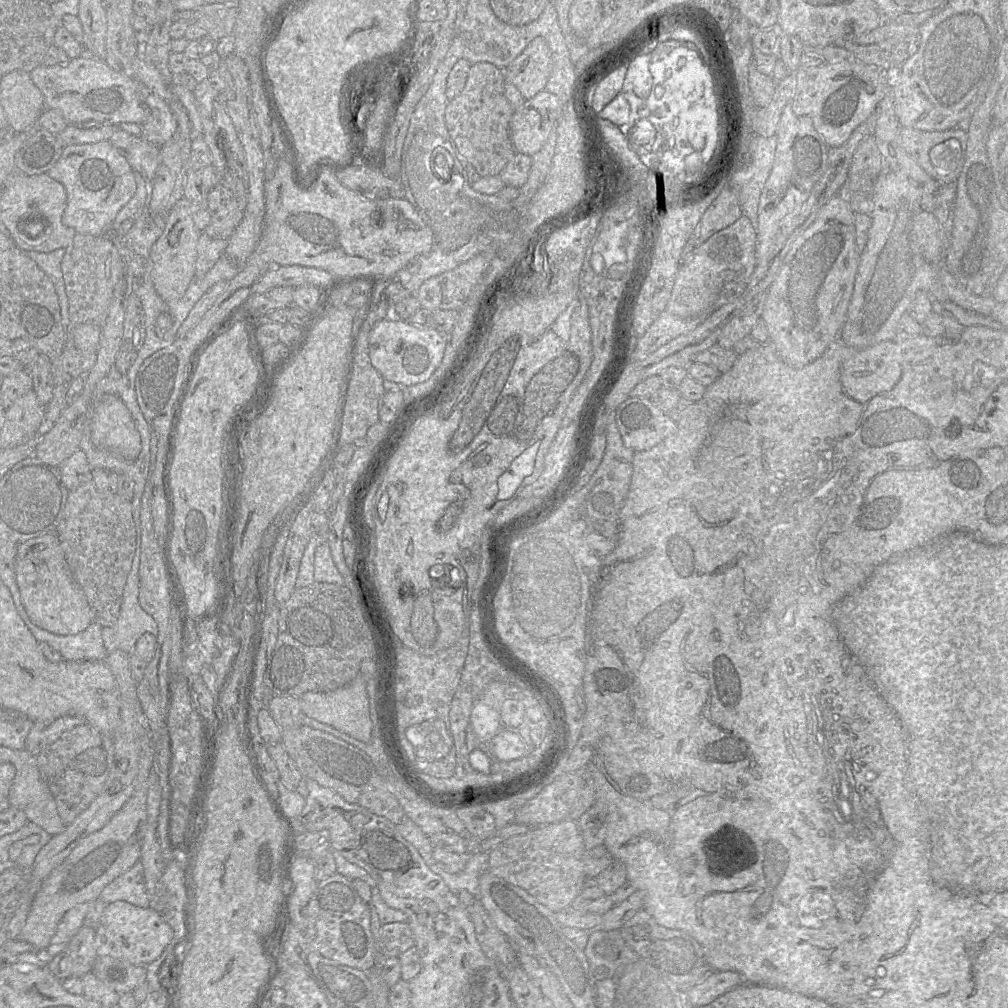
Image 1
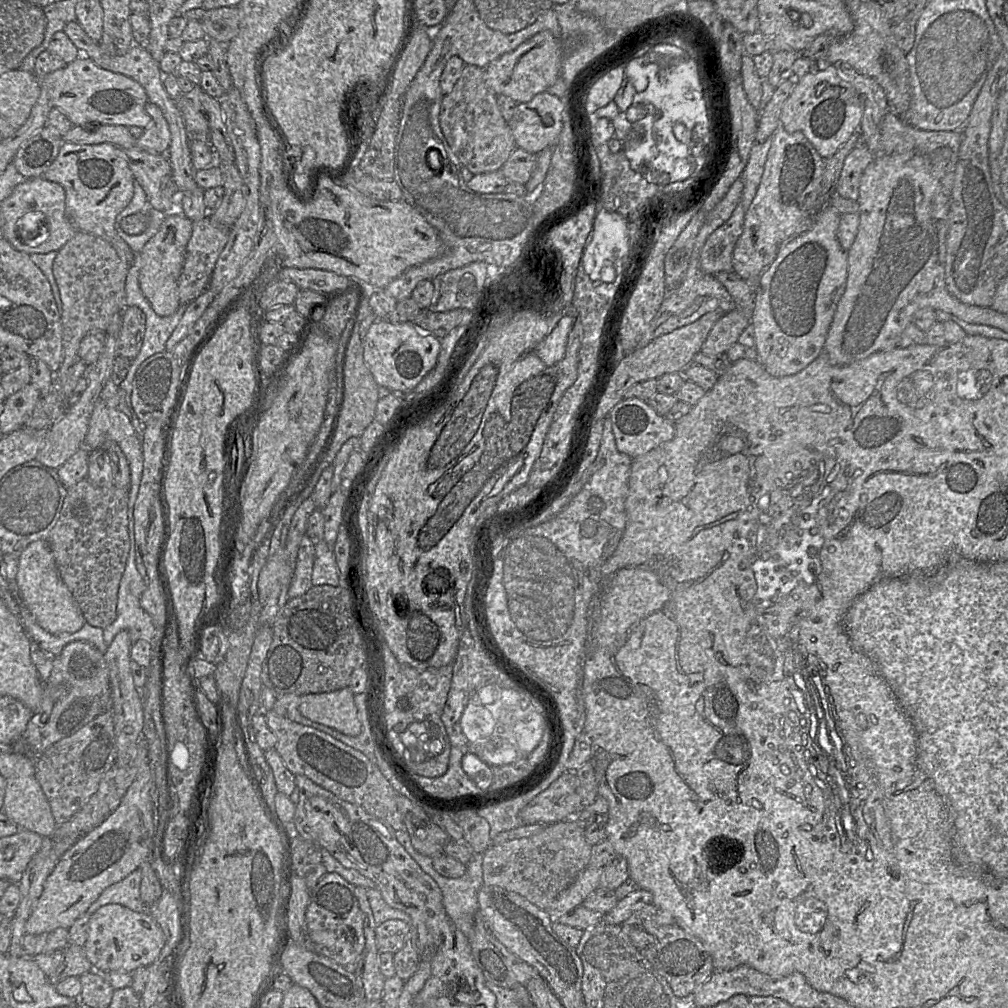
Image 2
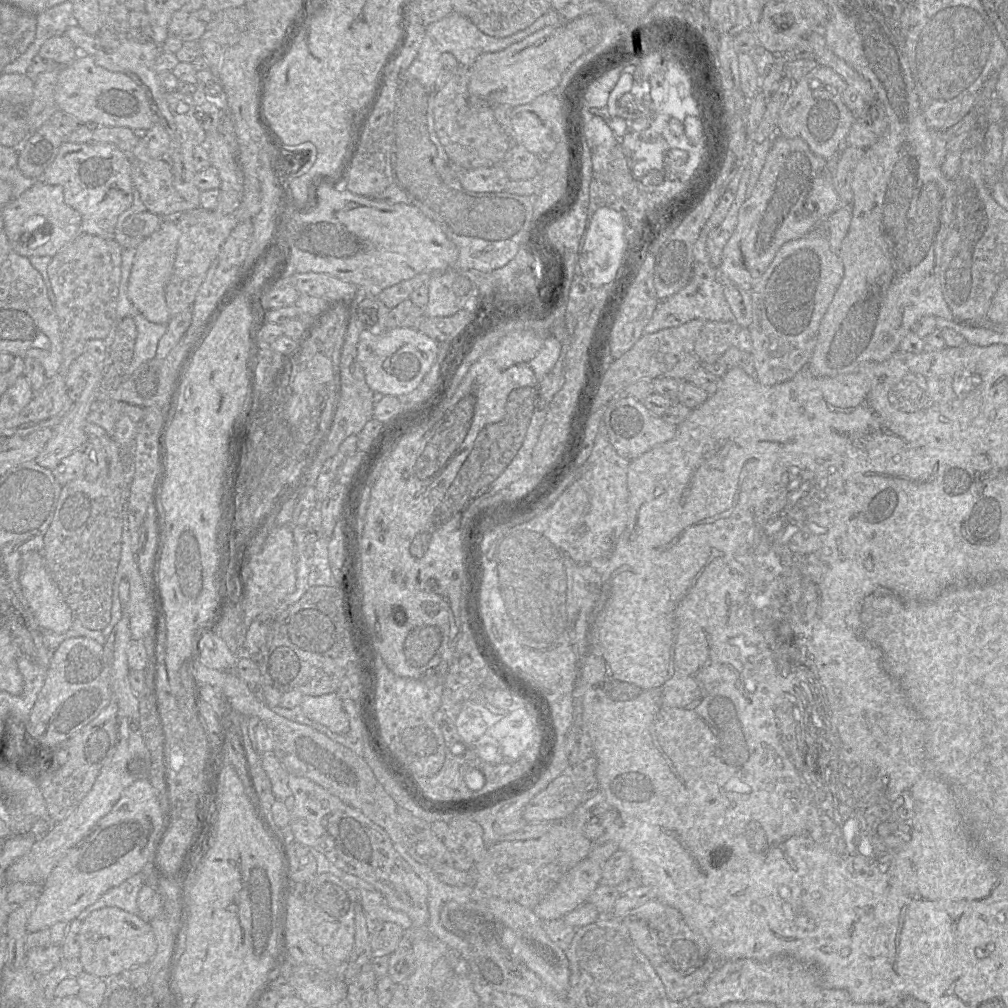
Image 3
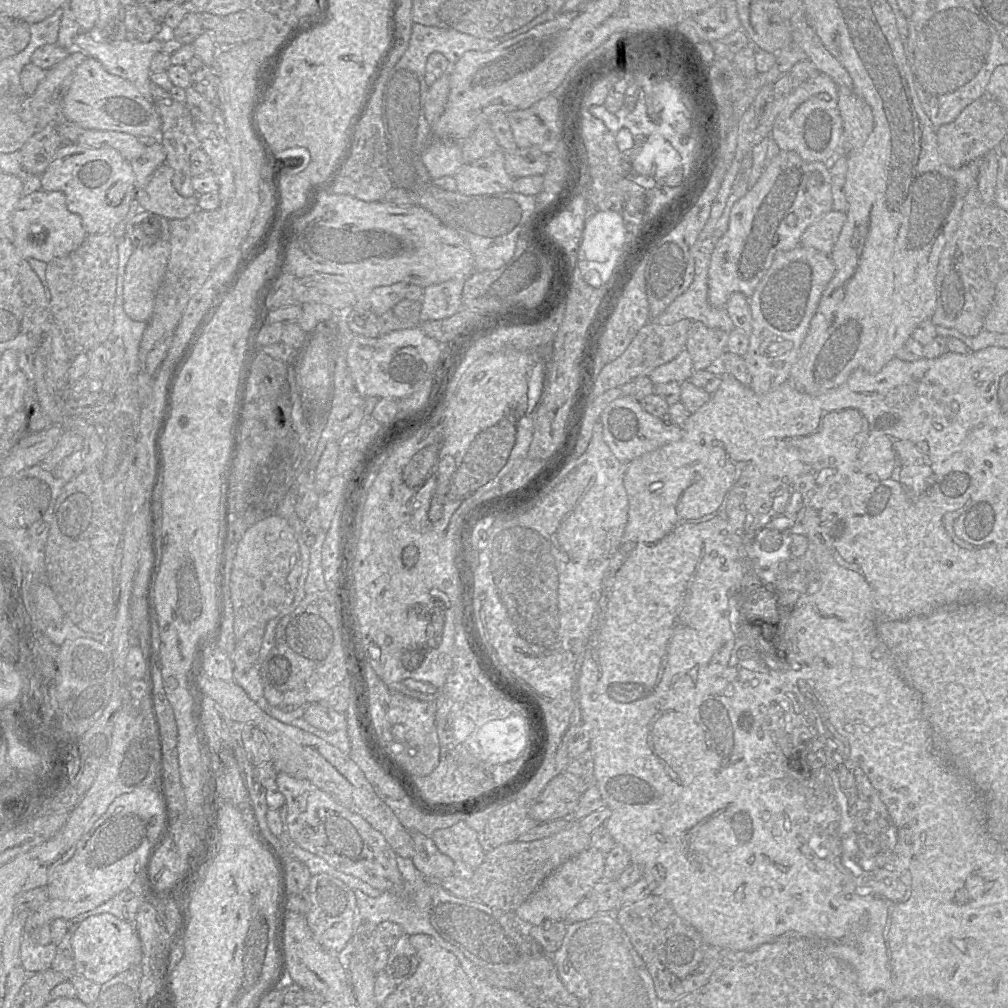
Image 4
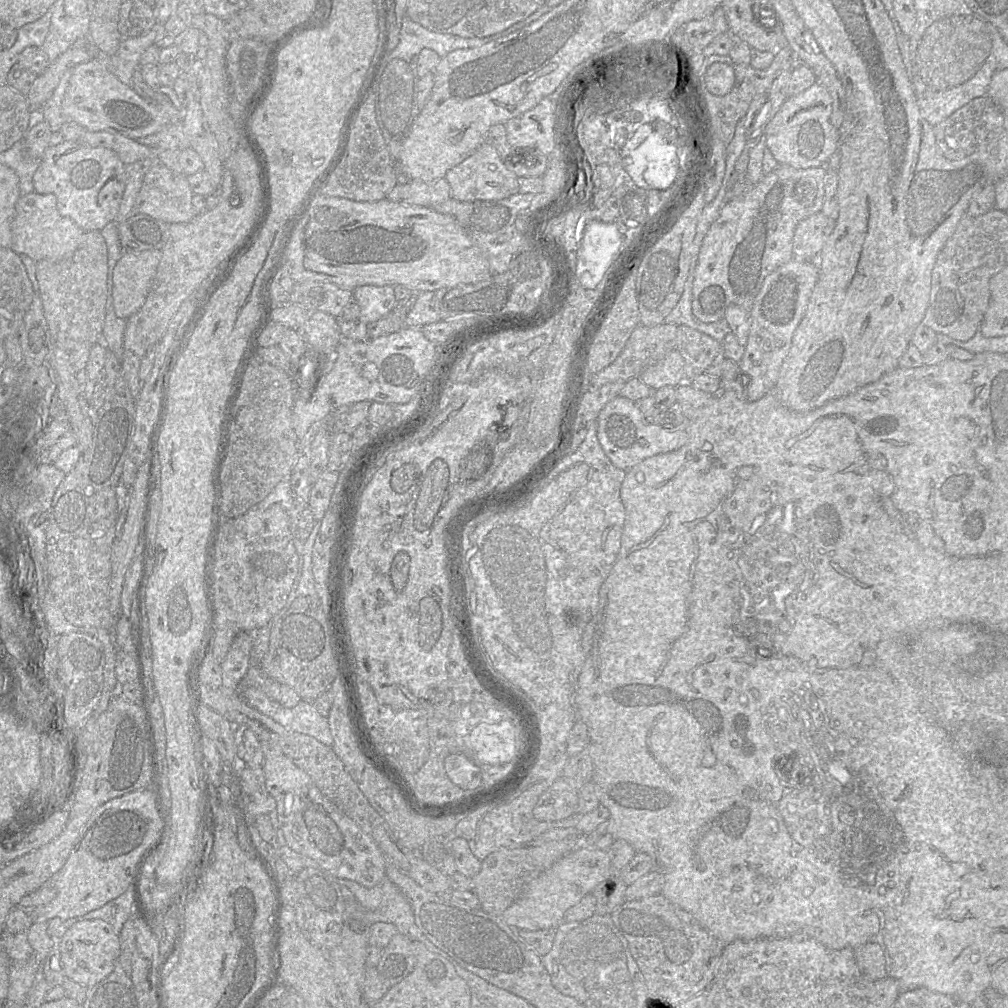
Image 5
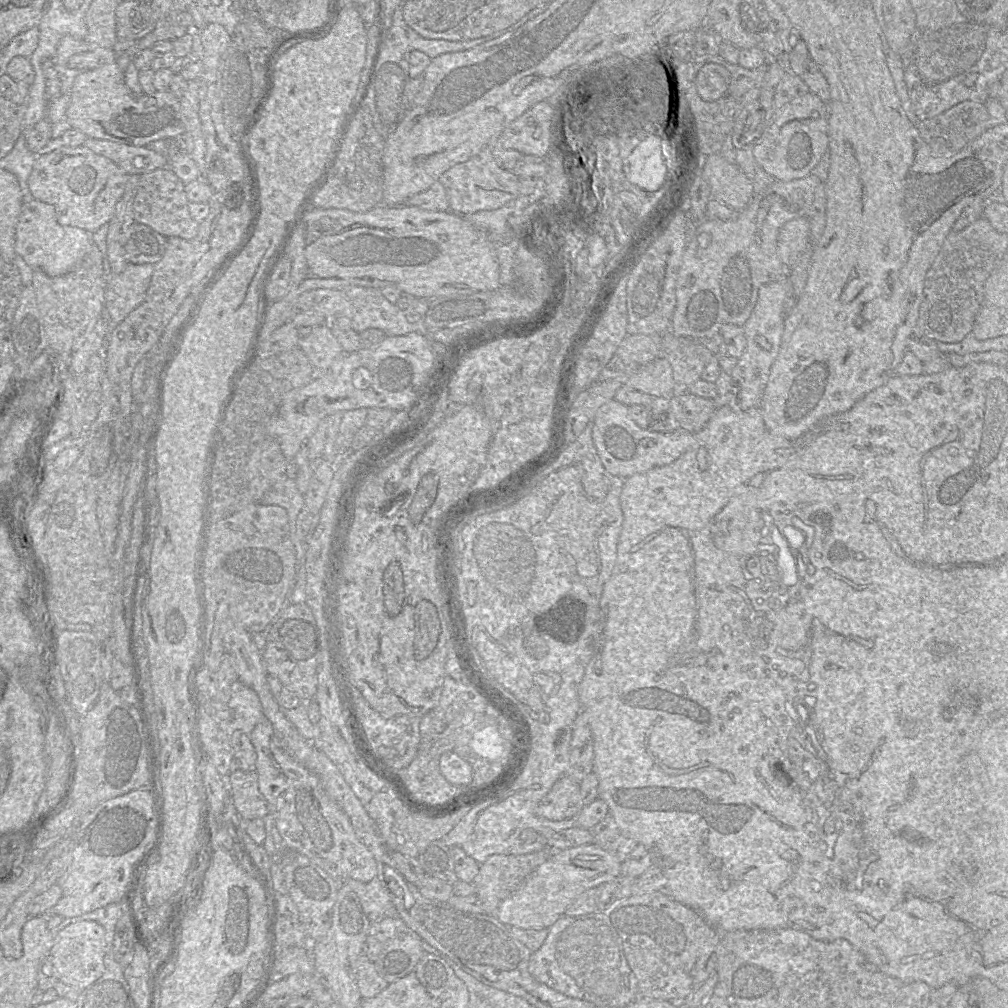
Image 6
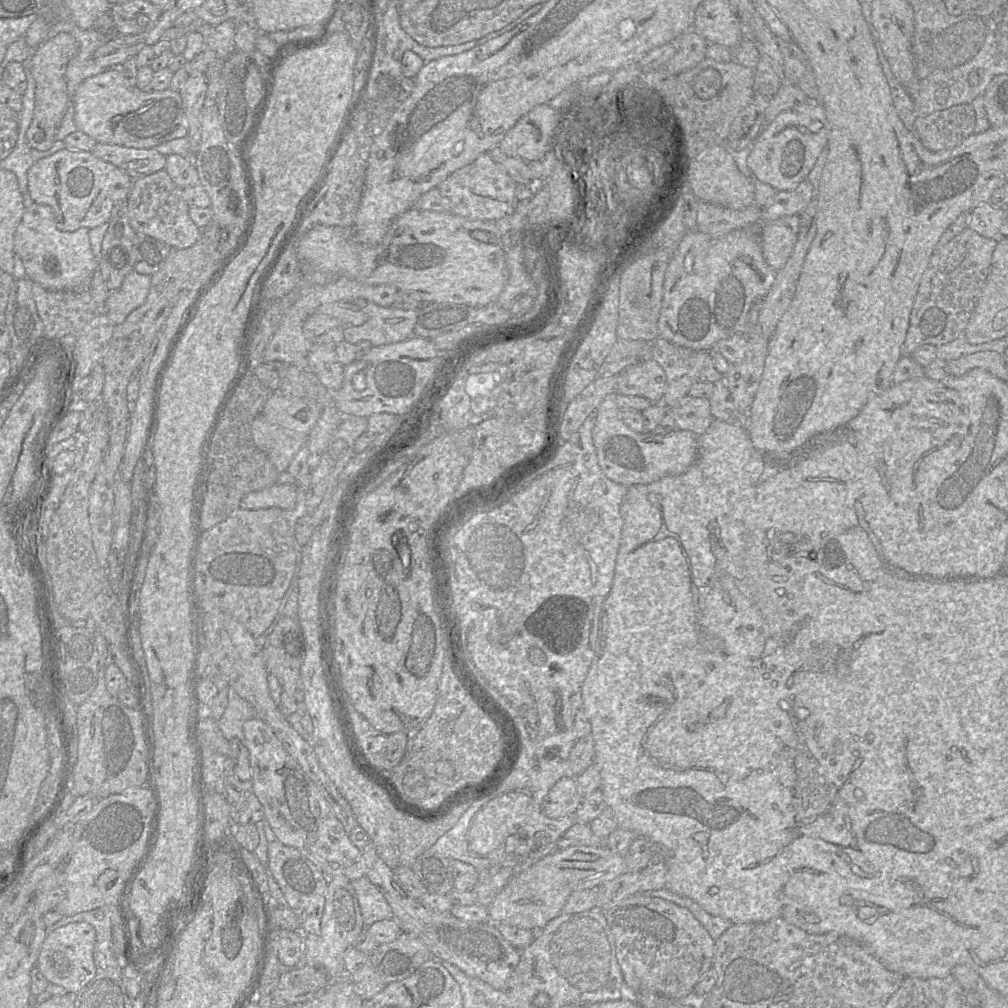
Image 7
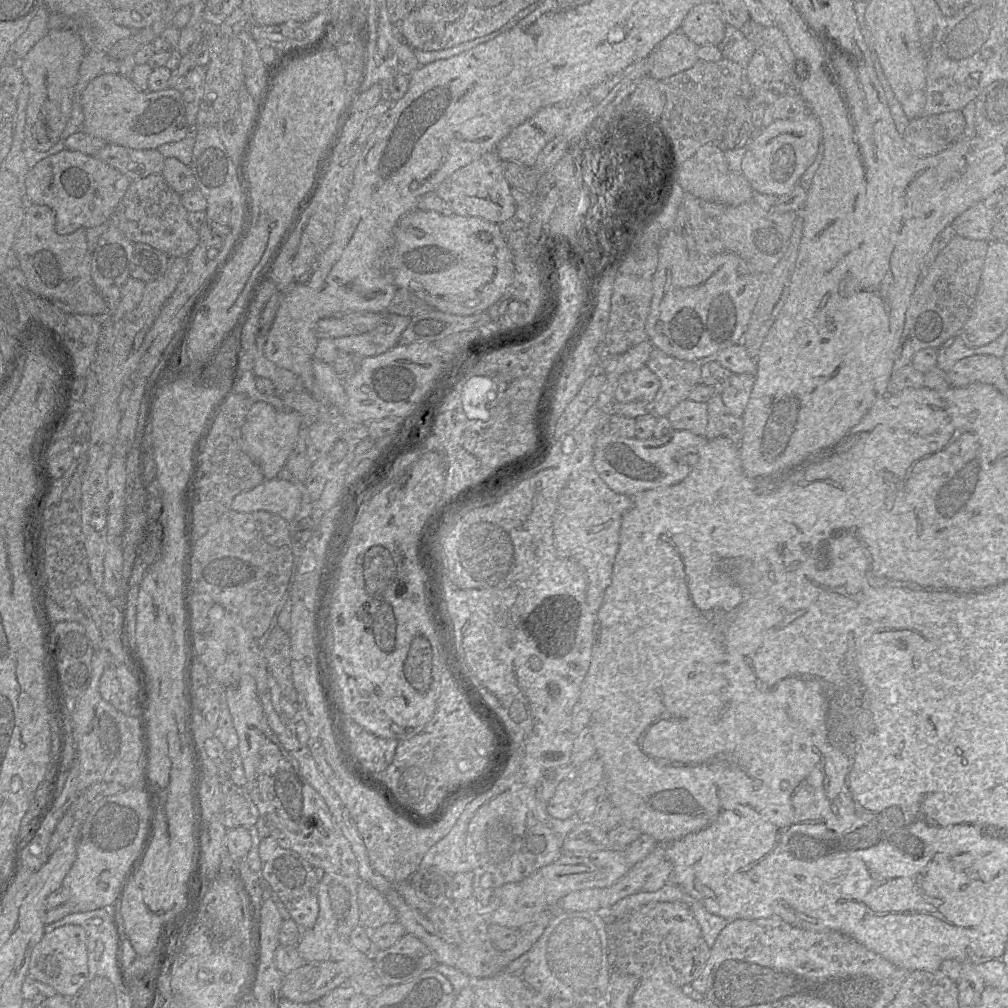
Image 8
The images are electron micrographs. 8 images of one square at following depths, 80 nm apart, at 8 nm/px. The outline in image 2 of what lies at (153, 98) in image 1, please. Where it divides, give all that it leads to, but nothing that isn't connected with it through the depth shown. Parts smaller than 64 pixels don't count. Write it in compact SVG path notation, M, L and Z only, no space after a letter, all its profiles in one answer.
M148 102L146 112L151 116L152 121L137 139L136 146L148 152L166 154L171 142L168 123L155 104Z

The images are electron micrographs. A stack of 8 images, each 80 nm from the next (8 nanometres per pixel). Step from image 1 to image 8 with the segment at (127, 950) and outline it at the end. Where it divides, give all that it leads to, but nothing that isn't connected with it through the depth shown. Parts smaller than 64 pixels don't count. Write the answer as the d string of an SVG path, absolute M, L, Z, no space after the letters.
M67 924L45 933L31 952L27 974L34 980L53 987L61 996L73 996L88 977L87 939L84 928Z

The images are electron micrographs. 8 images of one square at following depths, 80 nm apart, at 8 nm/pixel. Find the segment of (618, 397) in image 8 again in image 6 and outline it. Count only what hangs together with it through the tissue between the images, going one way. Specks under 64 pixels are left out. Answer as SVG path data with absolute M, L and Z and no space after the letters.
M657 358L632 374L626 386L654 397L672 396L673 372L669 361Z

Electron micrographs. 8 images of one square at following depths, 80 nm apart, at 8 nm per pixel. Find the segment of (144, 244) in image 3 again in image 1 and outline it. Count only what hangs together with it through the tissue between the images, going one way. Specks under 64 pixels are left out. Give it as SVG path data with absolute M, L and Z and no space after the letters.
M182 199L167 215L162 235L152 246L147 259L148 278L164 302L180 299L194 279L197 244L200 236L189 212L189 202Z

